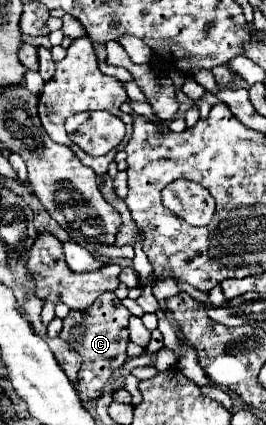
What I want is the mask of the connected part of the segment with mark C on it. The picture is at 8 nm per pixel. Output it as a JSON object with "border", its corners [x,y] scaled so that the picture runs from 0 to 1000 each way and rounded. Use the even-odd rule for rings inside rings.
{"border":[[[429,689],[376,694],[331,727],[316,732],[263,732],[263,741],[241,751],[241,769],[226,779],[226,793],[286,821],[308,840],[308,868],[301,868],[301,896],[293,896],[293,929],[316,948],[353,944],[383,929],[383,915],[398,896],[421,887],[421,878],[466,859],[474,849],[474,812],[481,812],[481,751],[496,736],[459,718],[459,708]]]}

